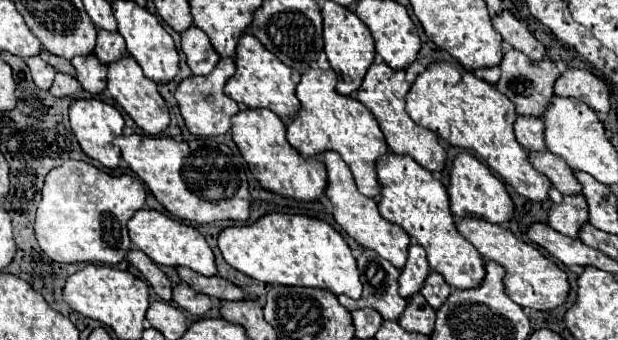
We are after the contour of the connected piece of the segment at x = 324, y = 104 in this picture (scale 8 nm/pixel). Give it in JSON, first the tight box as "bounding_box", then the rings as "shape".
{"bounding_box":[287,67,389,199],"shape":[[[311,67],[301,75],[301,81],[295,91],[301,101],[301,107],[287,123],[287,141],[305,157],[319,157],[327,149],[337,151],[349,165],[359,191],[367,197],[377,199],[379,183],[375,177],[375,161],[389,151],[385,139],[381,141],[383,131],[365,105],[347,95],[339,95],[335,91],[335,85],[337,75],[333,69]]]}

